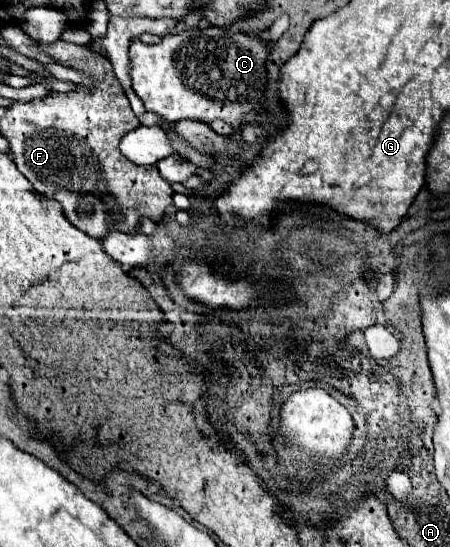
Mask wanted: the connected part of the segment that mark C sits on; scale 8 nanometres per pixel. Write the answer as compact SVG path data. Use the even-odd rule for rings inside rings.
M193 27L187 31L181 31L177 35L165 37L157 45L145 45L141 41L131 43L129 47L129 75L133 83L133 91L143 101L147 111L153 111L155 115L163 115L169 121L181 121L181 119L197 119L203 123L211 123L213 119L223 119L231 123L237 131L241 131L241 121L245 117L255 119L259 115L257 107L261 105L263 89L267 83L267 71L265 71L265 59L269 55L271 47L261 37L255 39L245 33L229 33L227 29L219 27Z

